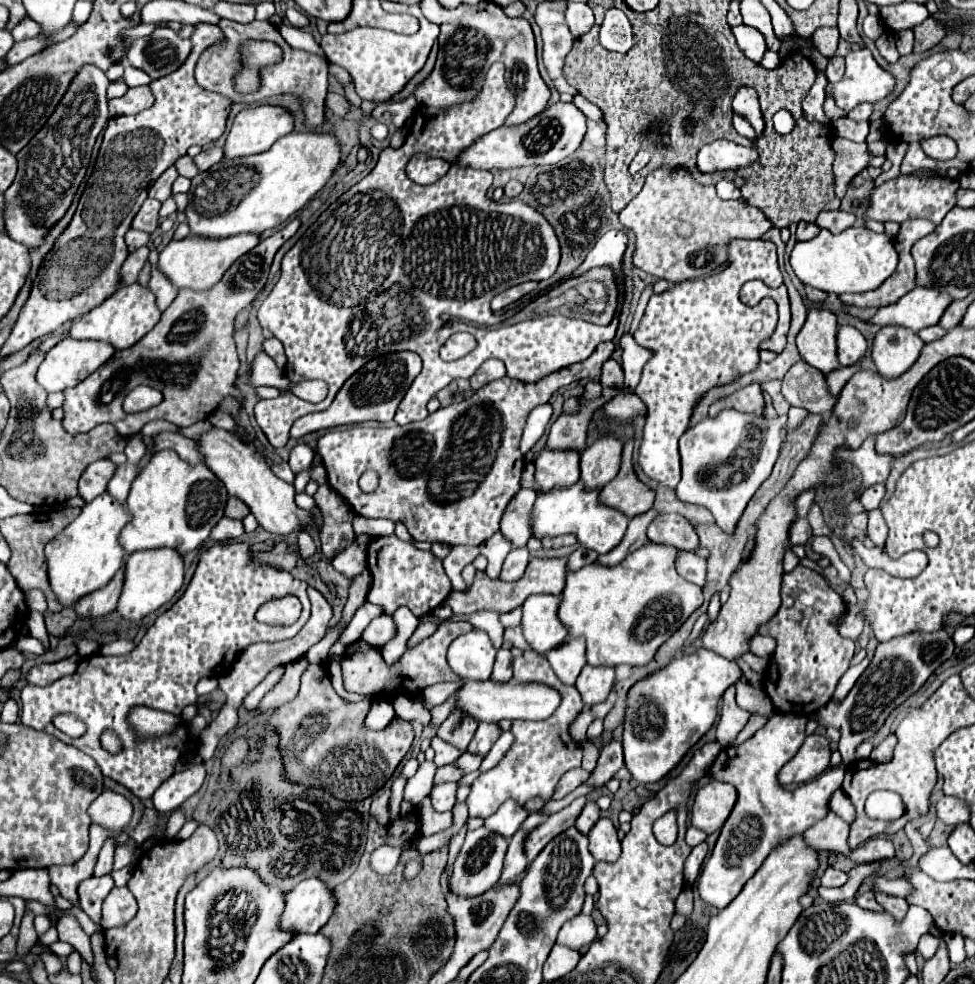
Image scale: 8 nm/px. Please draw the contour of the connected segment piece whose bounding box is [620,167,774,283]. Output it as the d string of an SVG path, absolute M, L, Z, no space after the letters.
M660 167L650 171L642 191L620 211L620 223L636 233L634 265L670 283L714 275L714 271L724 267L728 259L728 243L732 239L760 239L766 231L774 227L760 209L748 205L742 199L736 199L736 201L718 199L716 189L712 185L696 183L692 175L682 167L676 167L676 169Z

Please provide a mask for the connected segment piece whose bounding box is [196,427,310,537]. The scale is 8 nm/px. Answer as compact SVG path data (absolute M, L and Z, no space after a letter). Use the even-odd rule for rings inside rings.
M210 429L200 435L198 451L204 455L206 465L214 471L214 475L226 485L228 495L242 499L250 511L256 515L258 523L276 537L286 537L290 533L298 533L302 527L310 523L310 513L302 511L294 503L294 487L286 481L278 479L270 465L266 463L264 455L260 455L252 445L244 443L236 435L224 429Z

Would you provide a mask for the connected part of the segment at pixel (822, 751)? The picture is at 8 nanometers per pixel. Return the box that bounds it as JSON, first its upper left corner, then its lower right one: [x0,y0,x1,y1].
[778,735,830,785]

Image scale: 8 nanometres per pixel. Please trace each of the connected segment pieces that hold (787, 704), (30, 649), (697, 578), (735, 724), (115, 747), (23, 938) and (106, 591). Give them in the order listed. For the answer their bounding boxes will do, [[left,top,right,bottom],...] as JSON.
[[758,564,854,715],[12,635,46,655],[676,551,706,587],[716,687,750,745],[100,730,122,754],[18,909,38,955],[76,567,124,617]]

